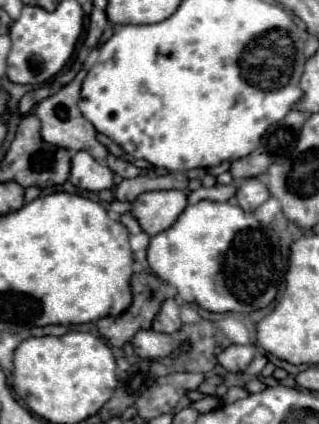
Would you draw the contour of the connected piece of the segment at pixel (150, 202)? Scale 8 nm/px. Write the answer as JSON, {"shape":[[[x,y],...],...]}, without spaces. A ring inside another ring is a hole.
{"shape":[[[181,190],[143,192],[131,202],[131,214],[137,218],[147,236],[167,230],[187,206],[187,196]]]}

